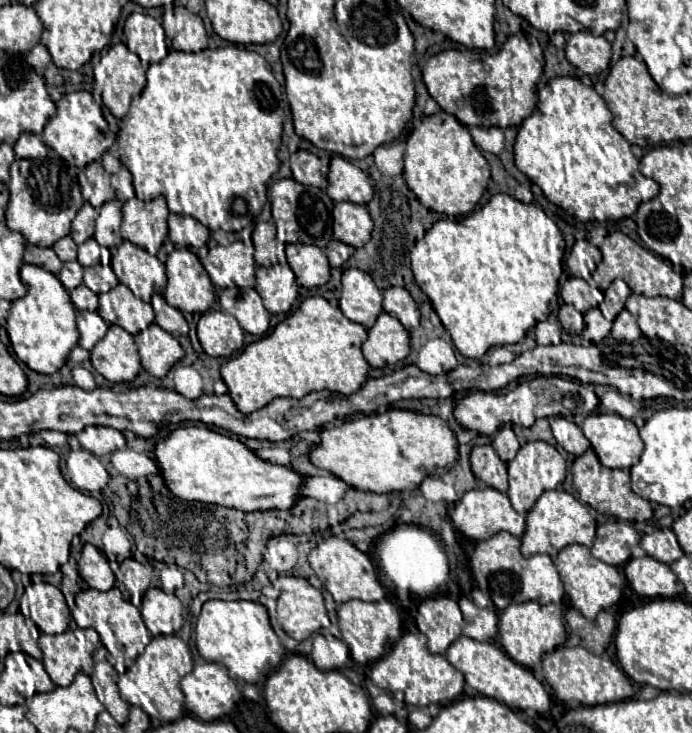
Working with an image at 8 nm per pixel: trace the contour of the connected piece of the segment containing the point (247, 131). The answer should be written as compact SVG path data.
M235 44L225 46L225 48L215 48L215 50L205 48L205 50L197 52L197 54L171 50L159 64L149 66L149 70L147 70L147 86L143 88L139 100L131 106L129 114L123 118L123 126L121 126L119 138L117 138L121 162L123 162L123 166L127 166L127 170L133 176L133 188L135 188L137 198L139 200L153 200L157 196L165 196L171 212L193 216L203 226L207 226L209 230L225 230L225 232L243 230L261 212L261 208L263 208L263 204L267 200L267 184L269 184L271 176L279 170L277 152L279 152L279 144L281 144L285 108L287 108L287 100L285 100L285 96L281 92L281 84L273 76L273 72L271 72L269 64L265 62L265 58L259 56L257 52L235 46Z

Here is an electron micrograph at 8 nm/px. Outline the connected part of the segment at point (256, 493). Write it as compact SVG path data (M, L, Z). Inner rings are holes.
M181 426L171 430L163 440L155 444L155 462L159 466L159 474L165 482L165 486L181 500L197 500L205 504L219 504L219 506L229 506L237 508L243 512L255 512L255 510L289 510L295 506L299 498L299 488L301 488L301 476L287 466L277 466L271 462L265 462L257 458L245 444L241 444L235 438L217 434L209 428L199 428L199 426Z

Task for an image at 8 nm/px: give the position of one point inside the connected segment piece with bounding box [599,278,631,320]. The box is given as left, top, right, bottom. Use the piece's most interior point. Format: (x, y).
(615, 296)

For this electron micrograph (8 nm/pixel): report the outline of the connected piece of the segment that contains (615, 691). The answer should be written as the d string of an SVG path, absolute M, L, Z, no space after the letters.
M559 646L555 648L555 652L547 652L547 656L543 656L543 678L561 702L573 702L581 706L627 700L635 692L629 676L621 668L617 668L609 658L595 656L581 646Z

